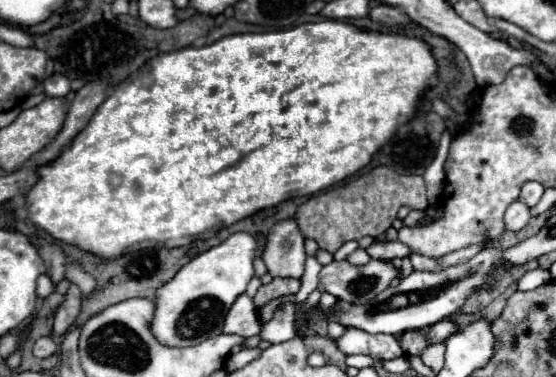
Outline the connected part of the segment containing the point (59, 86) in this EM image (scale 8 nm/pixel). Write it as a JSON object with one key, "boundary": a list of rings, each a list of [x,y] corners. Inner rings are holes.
{"boundary":[[[55,72],[43,82],[43,86],[45,86],[45,96],[67,96],[71,90],[71,80],[65,74]]]}

